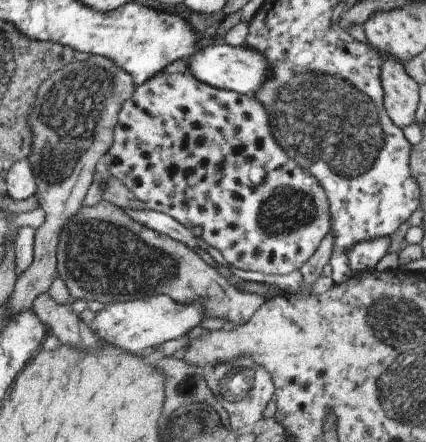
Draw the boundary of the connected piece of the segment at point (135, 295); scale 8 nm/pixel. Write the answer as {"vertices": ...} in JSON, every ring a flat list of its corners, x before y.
{"vertices":[[103,200,83,210,63,228,59,244,59,278,65,280,73,300,119,304,149,296,171,296,181,304,205,300,207,318,227,318,229,326,245,326,267,304,265,296,249,294,231,284,217,268,209,266,191,246,161,234,135,220,125,208]]}

